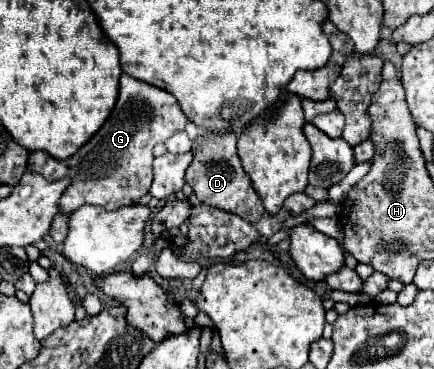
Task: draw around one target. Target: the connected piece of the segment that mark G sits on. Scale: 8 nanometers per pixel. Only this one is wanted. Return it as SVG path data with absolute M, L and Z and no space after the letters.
M122 74L118 102L100 132L96 132L96 136L66 162L56 162L56 158L44 152L30 152L28 168L44 176L48 182L62 178L72 180L58 202L60 214L64 216L70 216L84 204L102 206L106 210L132 206L150 190L154 160L152 148L158 142L166 142L176 132L182 132L186 122L188 120L172 94Z

